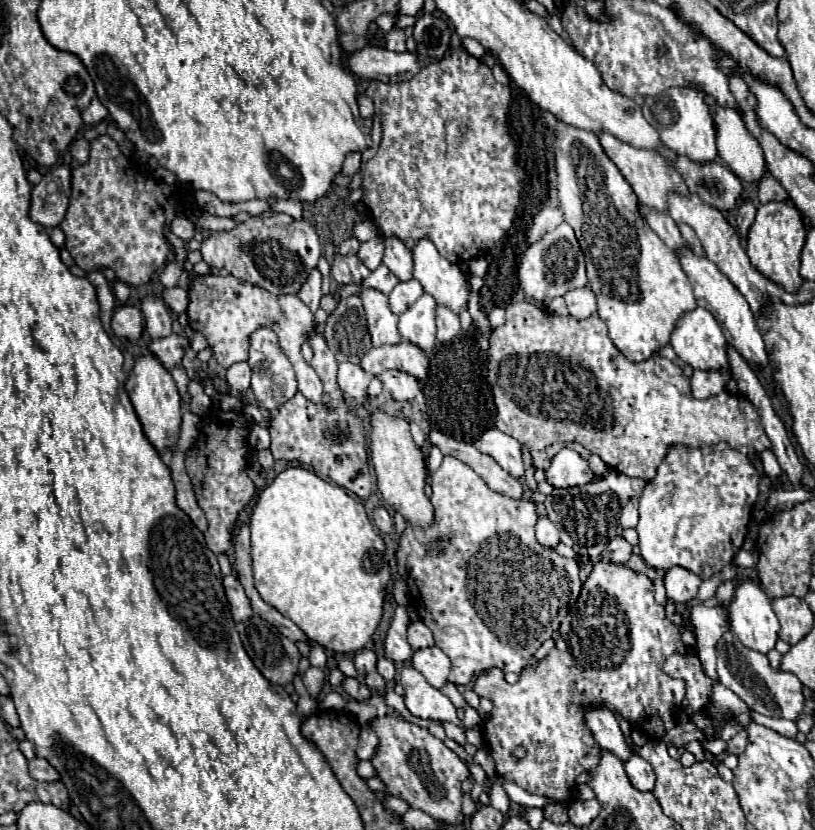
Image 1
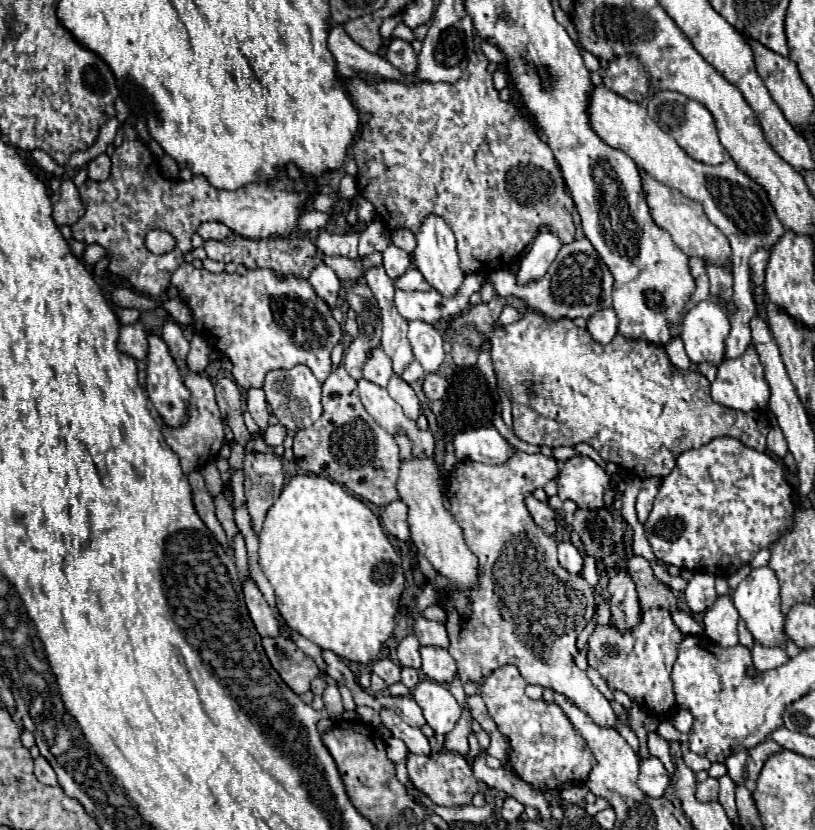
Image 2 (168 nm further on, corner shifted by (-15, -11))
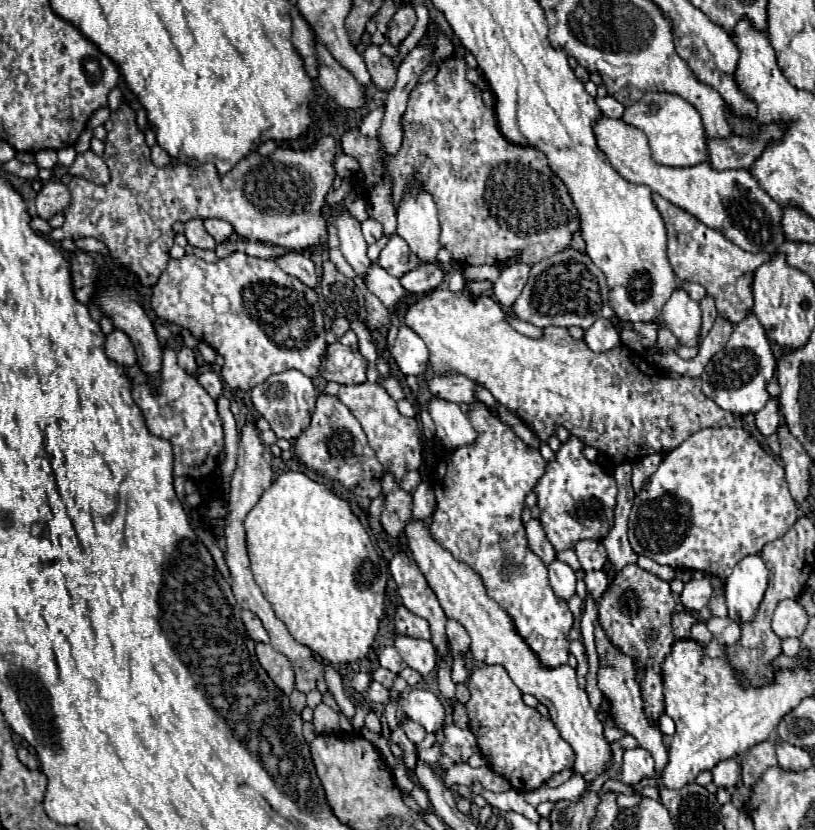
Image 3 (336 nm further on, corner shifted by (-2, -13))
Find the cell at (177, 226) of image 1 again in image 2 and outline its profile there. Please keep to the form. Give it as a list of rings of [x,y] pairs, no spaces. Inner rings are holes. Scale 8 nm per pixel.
[[[206,222],[198,228],[198,234],[202,236],[202,240],[226,240],[232,232],[220,222]]]

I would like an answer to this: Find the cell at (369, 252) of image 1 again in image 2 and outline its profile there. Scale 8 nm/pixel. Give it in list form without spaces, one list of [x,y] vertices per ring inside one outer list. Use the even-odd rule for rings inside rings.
[[[390,244],[390,246],[384,250],[382,256],[384,256],[384,270],[386,270],[386,274],[388,274],[392,280],[396,280],[398,276],[402,276],[402,274],[412,266],[410,256],[408,256],[404,250],[396,248],[394,244]]]

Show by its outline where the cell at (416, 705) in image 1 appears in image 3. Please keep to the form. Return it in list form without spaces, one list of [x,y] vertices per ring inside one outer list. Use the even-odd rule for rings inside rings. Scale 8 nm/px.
[[[413,688],[409,696],[401,700],[401,708],[409,720],[421,724],[427,732],[437,732],[443,726],[445,708],[441,700],[429,690]]]

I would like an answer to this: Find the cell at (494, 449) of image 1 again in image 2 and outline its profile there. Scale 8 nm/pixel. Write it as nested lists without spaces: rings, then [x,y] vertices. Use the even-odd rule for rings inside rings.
[[[494,426],[470,428],[456,434],[454,448],[460,460],[476,460],[484,464],[500,464],[514,454],[514,448],[500,436]]]

